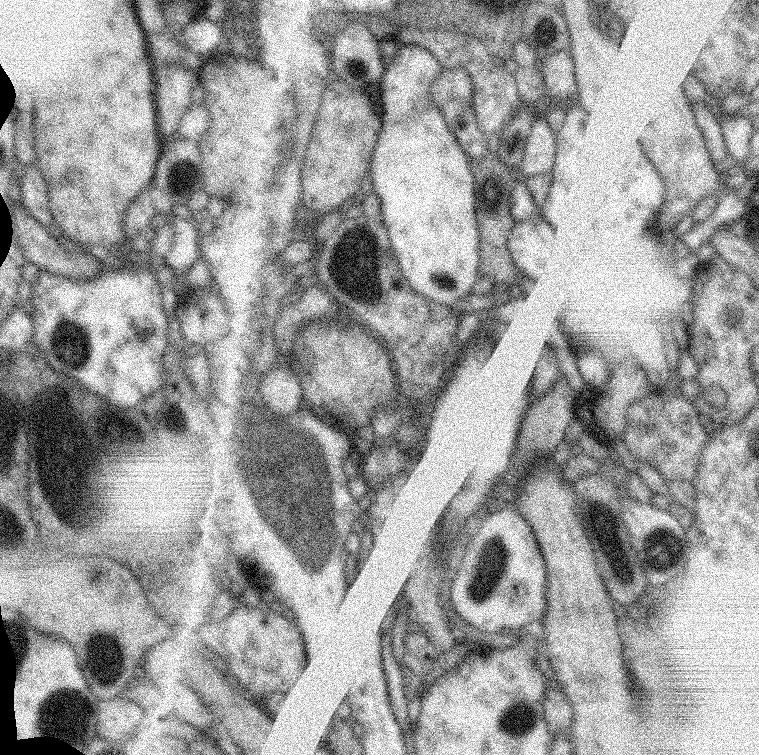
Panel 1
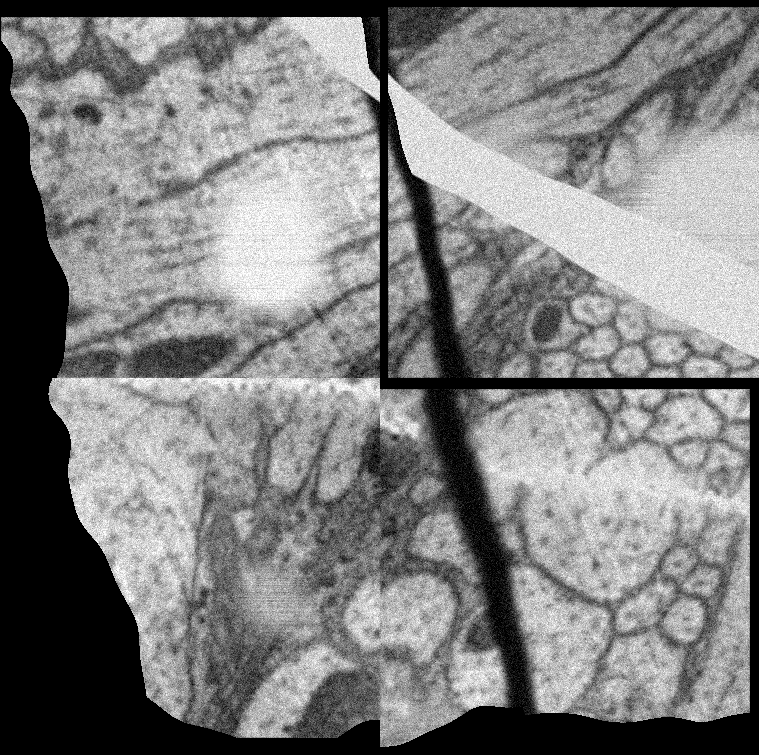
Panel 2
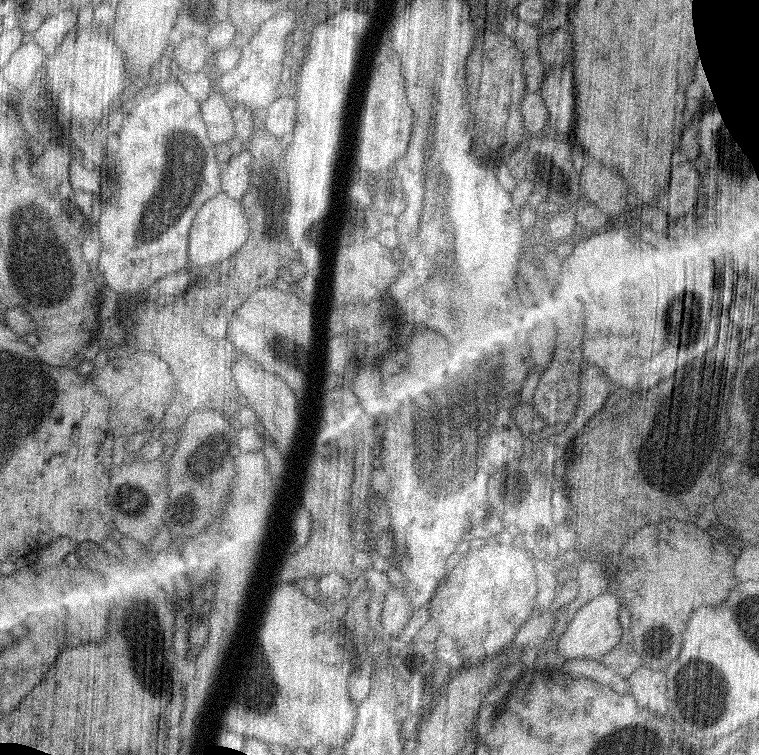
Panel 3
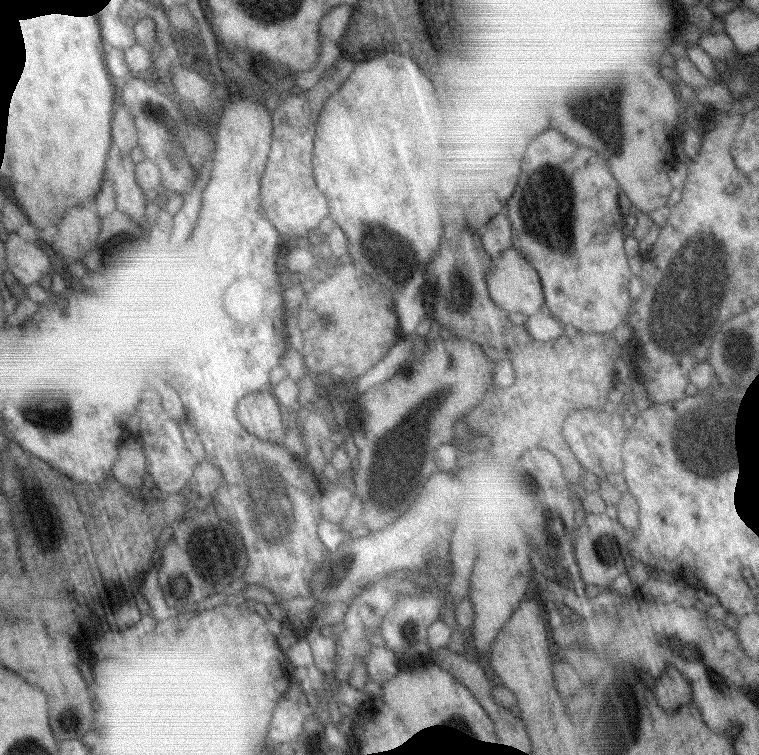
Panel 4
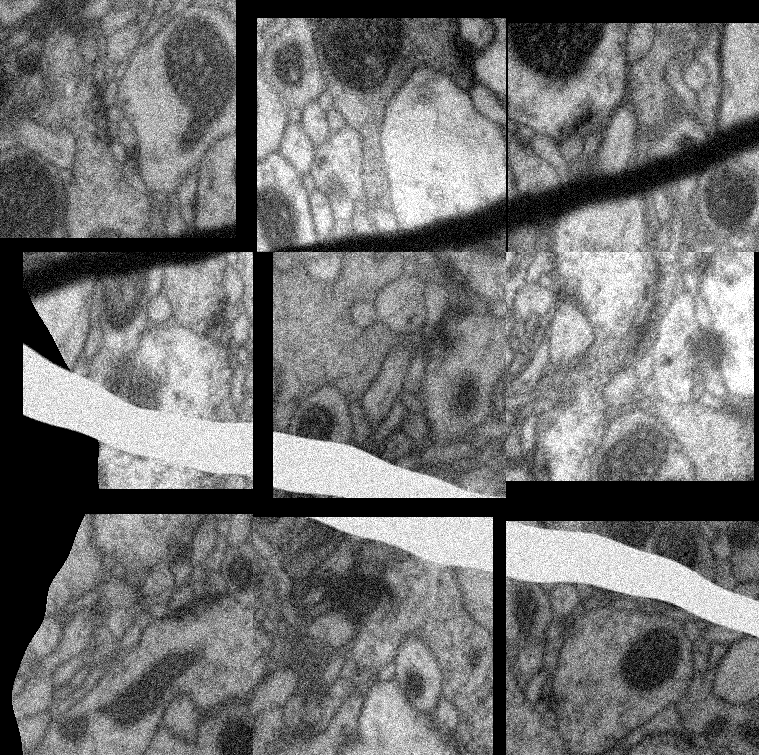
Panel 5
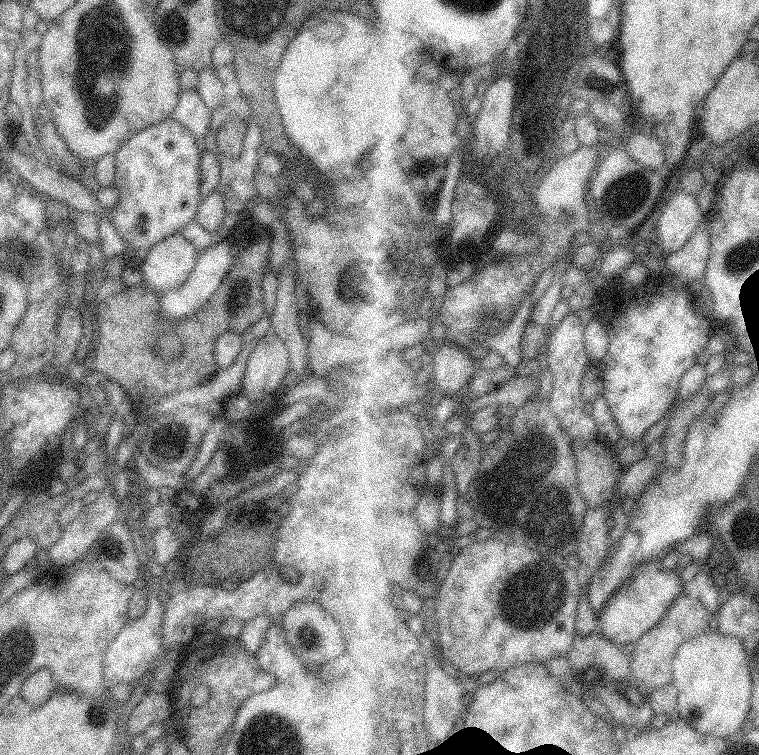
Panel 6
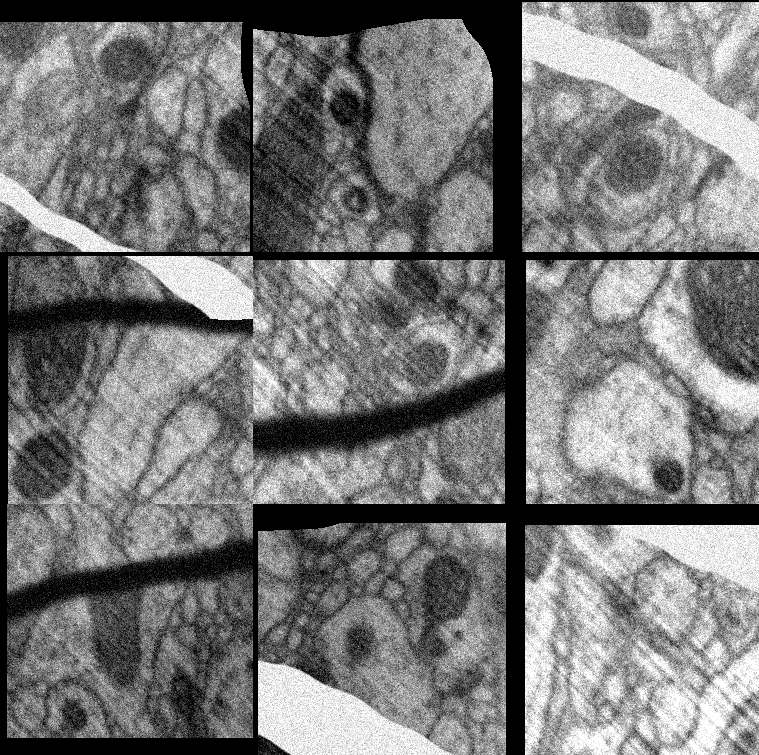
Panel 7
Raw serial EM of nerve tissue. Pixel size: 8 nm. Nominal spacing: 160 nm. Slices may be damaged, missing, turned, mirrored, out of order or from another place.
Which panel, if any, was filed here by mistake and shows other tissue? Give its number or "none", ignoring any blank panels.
2

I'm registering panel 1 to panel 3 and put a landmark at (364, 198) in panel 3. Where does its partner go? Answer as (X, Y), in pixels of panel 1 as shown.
(342, 248)

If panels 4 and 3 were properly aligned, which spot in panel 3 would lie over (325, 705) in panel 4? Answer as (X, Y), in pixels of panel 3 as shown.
(386, 637)

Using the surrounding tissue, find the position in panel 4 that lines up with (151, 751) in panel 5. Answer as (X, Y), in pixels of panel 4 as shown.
(711, 740)

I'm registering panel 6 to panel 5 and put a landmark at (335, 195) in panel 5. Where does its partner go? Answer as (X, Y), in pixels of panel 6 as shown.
(226, 140)

